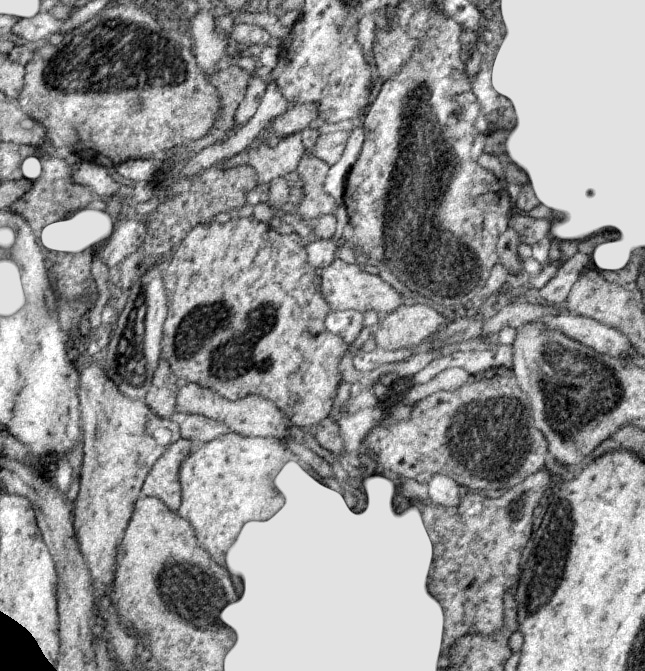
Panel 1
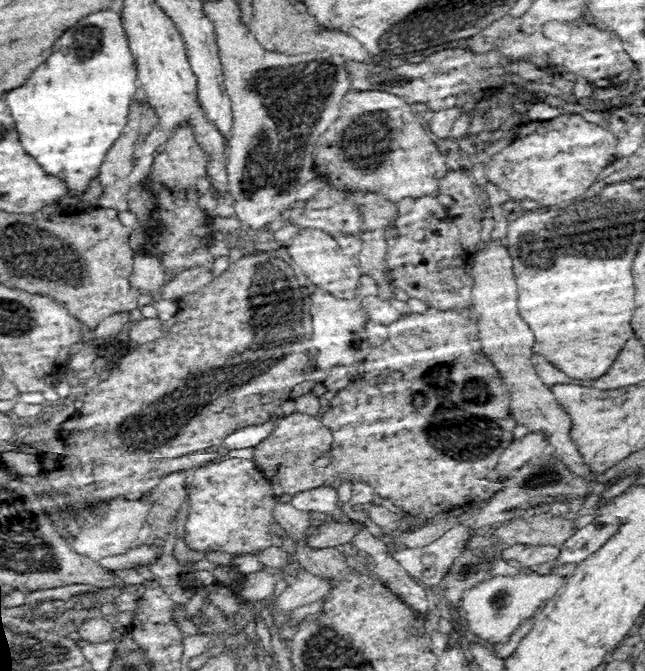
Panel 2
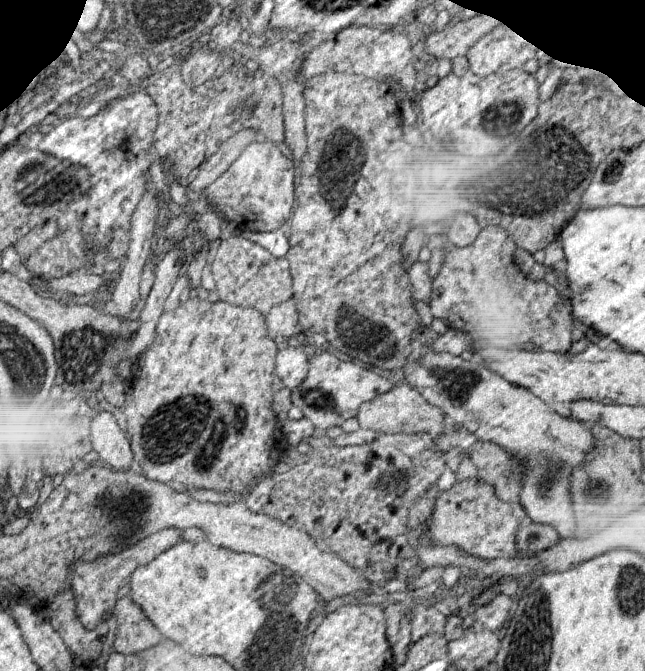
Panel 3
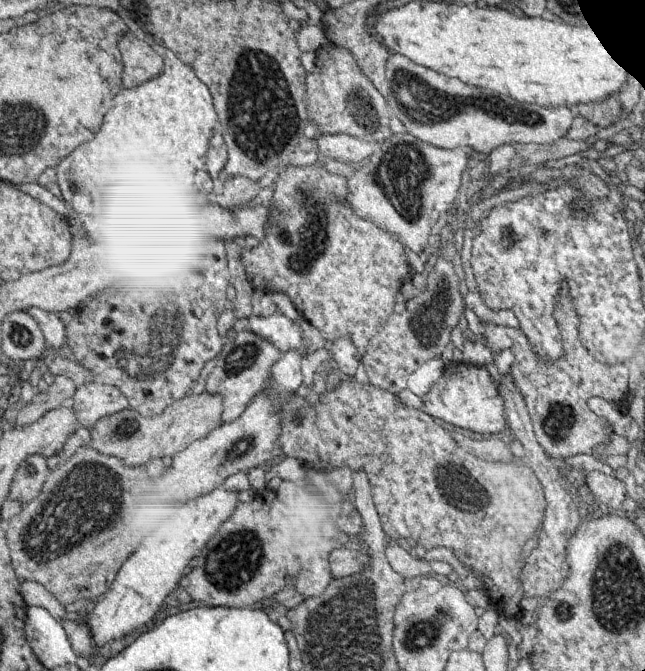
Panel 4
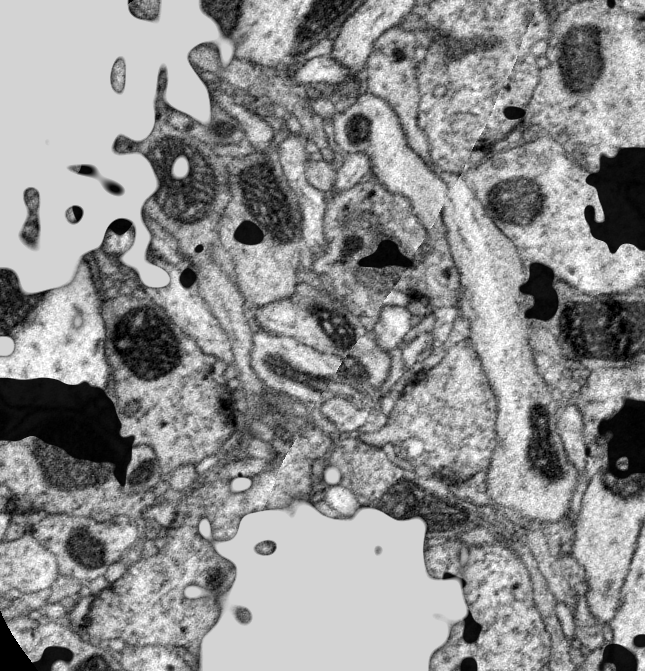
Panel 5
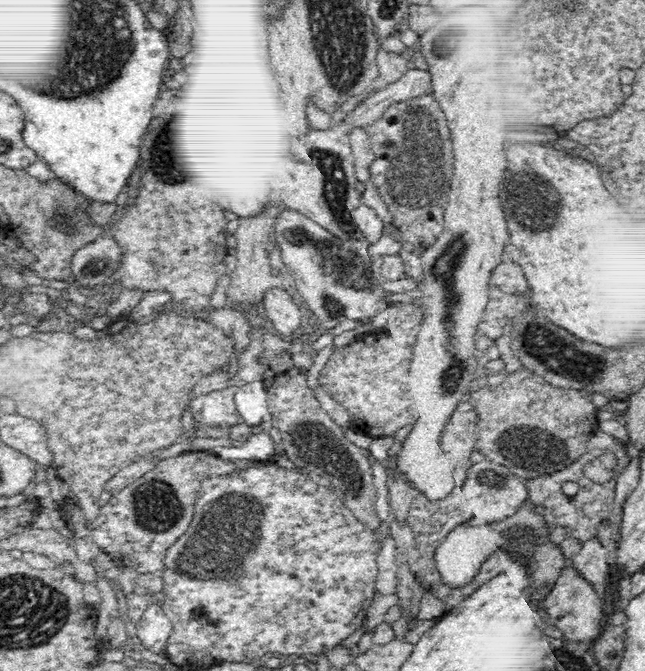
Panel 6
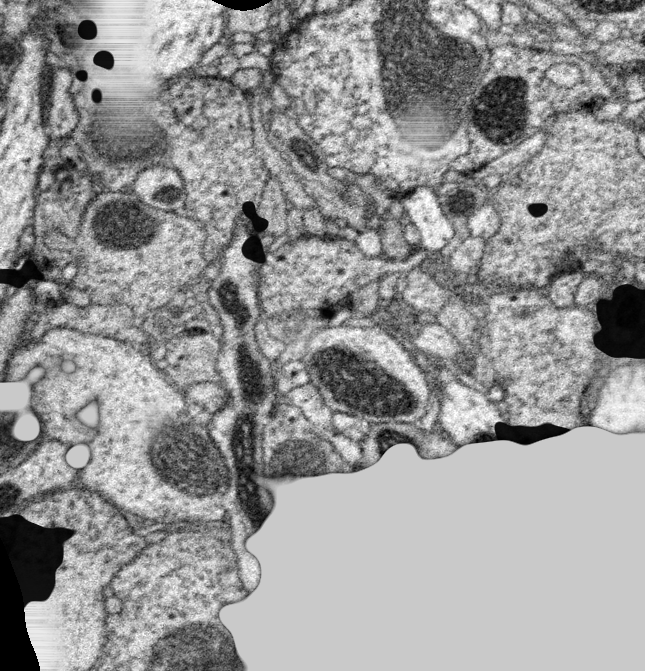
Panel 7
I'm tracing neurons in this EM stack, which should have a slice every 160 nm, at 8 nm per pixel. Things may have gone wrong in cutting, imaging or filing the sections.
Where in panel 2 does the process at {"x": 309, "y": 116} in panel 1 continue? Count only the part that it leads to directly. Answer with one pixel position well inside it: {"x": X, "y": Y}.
{"x": 366, "y": 669}

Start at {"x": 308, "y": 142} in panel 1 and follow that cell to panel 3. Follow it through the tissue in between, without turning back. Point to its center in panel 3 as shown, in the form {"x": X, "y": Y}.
{"x": 245, "y": 273}

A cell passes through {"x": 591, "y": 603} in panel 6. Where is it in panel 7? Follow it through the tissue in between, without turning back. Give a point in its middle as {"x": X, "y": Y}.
{"x": 61, "y": 119}

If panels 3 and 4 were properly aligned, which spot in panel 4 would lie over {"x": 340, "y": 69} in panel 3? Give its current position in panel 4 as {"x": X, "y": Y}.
{"x": 535, "y": 534}

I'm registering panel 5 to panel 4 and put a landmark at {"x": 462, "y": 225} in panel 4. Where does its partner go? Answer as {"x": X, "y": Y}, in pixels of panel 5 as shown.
{"x": 496, "y": 536}

